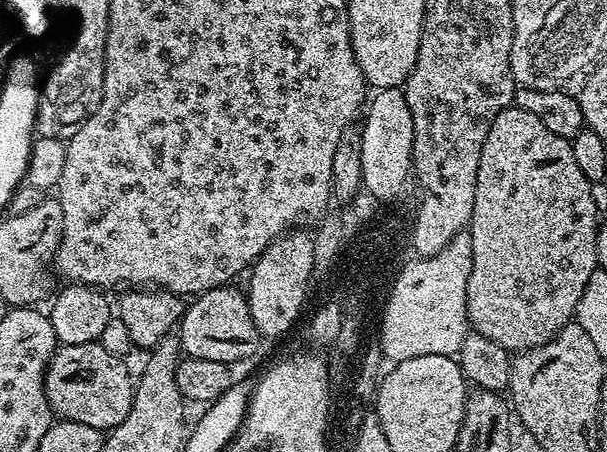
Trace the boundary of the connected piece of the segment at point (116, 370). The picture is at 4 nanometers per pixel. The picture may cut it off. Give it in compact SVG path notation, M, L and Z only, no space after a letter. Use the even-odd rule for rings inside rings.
M98 341L77 343L76 345L59 345L51 357L51 366L47 368L47 402L51 405L51 412L56 418L73 423L89 423L89 427L97 427L110 431L123 422L125 415L129 415L129 407L133 403L135 385L133 373L127 370L128 362L122 357L105 351L105 347Z

